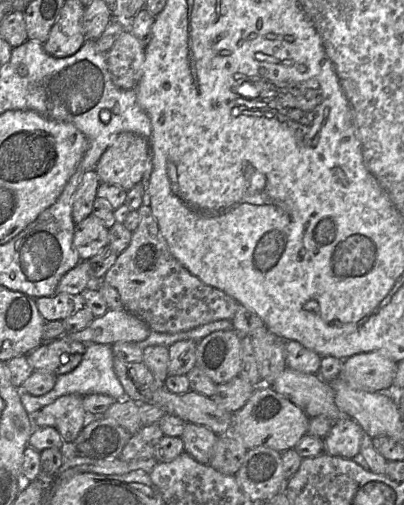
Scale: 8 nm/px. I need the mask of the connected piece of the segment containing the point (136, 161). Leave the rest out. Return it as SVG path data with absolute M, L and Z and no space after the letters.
M132 132L120 133L104 151L94 167L100 182L120 186L126 191L141 182L145 170L148 147L149 139Z

